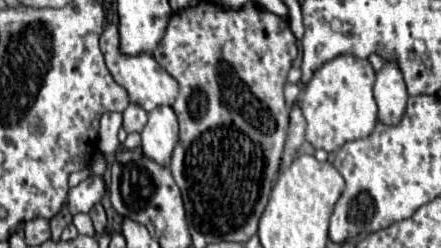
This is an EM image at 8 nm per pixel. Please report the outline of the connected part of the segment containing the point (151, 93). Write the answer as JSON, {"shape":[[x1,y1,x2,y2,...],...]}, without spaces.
{"shape":[[108,26,100,36,100,50,106,60,106,68,110,70,112,78,128,92,128,98,132,104,138,104,146,112,158,108,158,106,172,106,178,94,178,82,158,66,158,62,150,54,138,54,138,56,124,56,118,52,118,30,116,26]]}

